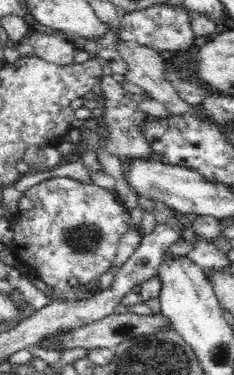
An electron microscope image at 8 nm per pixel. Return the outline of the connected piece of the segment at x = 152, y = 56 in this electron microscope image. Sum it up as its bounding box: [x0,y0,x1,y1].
[113,36,207,119]

